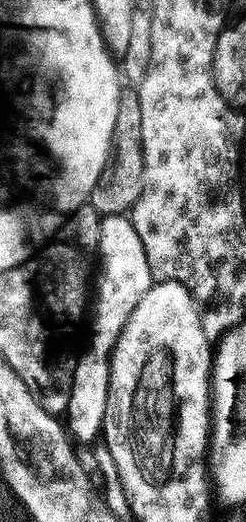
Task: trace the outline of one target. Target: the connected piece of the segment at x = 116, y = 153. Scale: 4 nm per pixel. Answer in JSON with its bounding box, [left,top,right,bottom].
[89,87,143,215]

